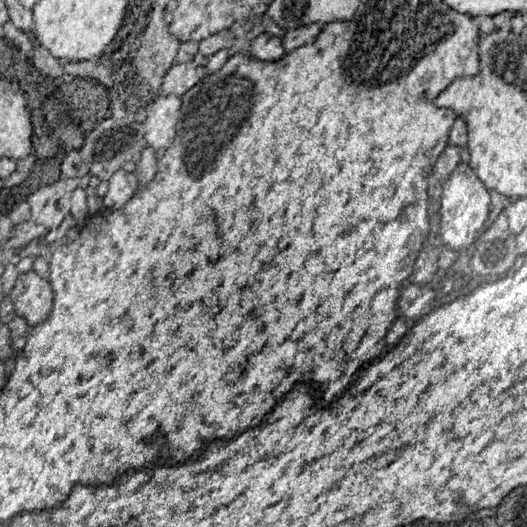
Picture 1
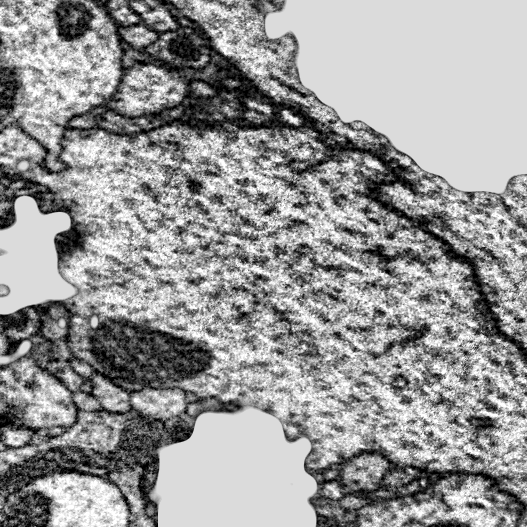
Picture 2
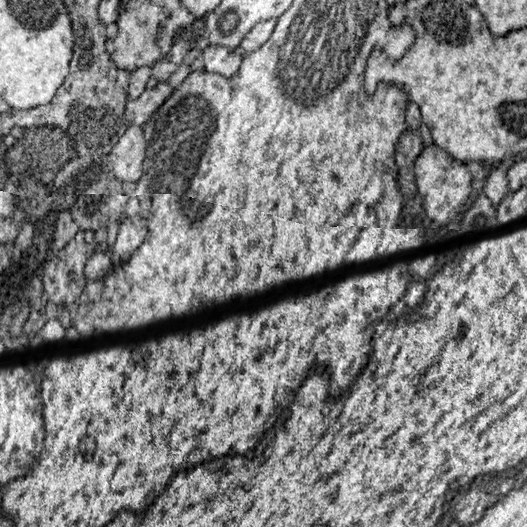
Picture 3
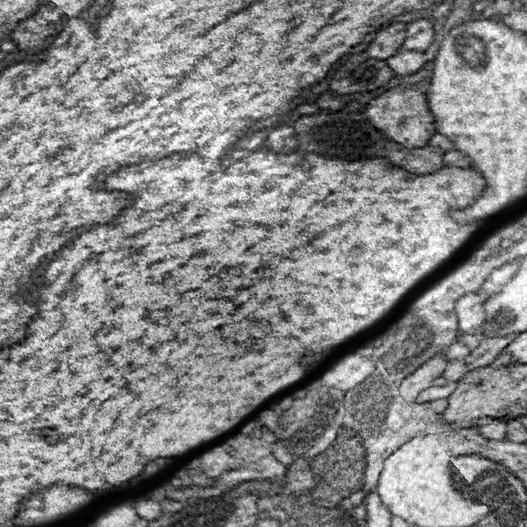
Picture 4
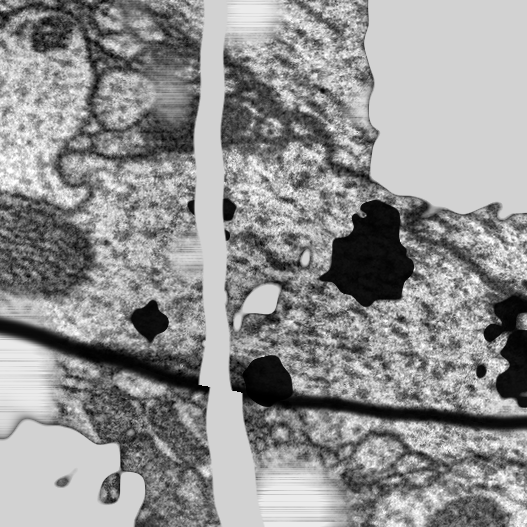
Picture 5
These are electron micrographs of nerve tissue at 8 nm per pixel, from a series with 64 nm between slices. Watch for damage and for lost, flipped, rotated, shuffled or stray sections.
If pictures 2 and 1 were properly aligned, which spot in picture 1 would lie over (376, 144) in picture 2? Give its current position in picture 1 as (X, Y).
(343, 407)

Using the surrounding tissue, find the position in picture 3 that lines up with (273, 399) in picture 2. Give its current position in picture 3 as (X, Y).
(148, 282)

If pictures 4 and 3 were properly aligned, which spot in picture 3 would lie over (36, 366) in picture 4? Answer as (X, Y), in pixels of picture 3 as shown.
(150, 463)

